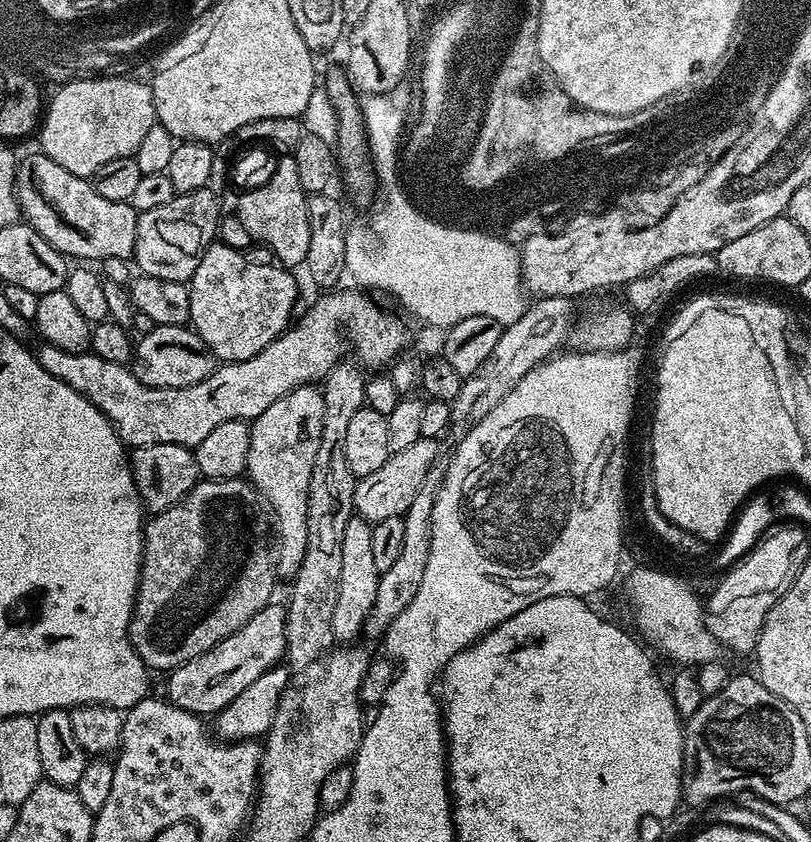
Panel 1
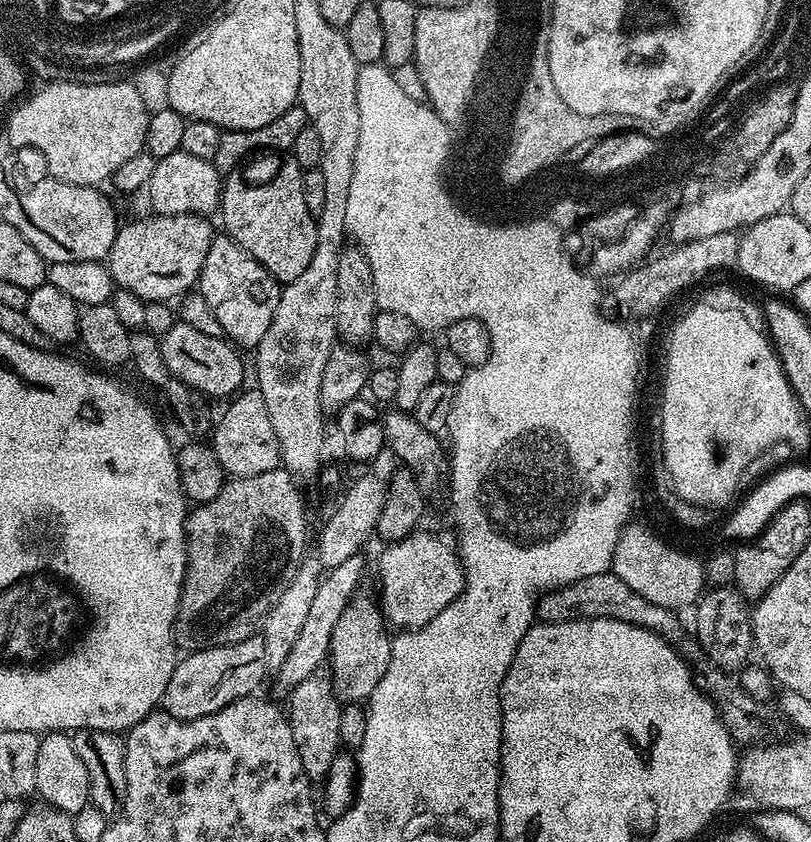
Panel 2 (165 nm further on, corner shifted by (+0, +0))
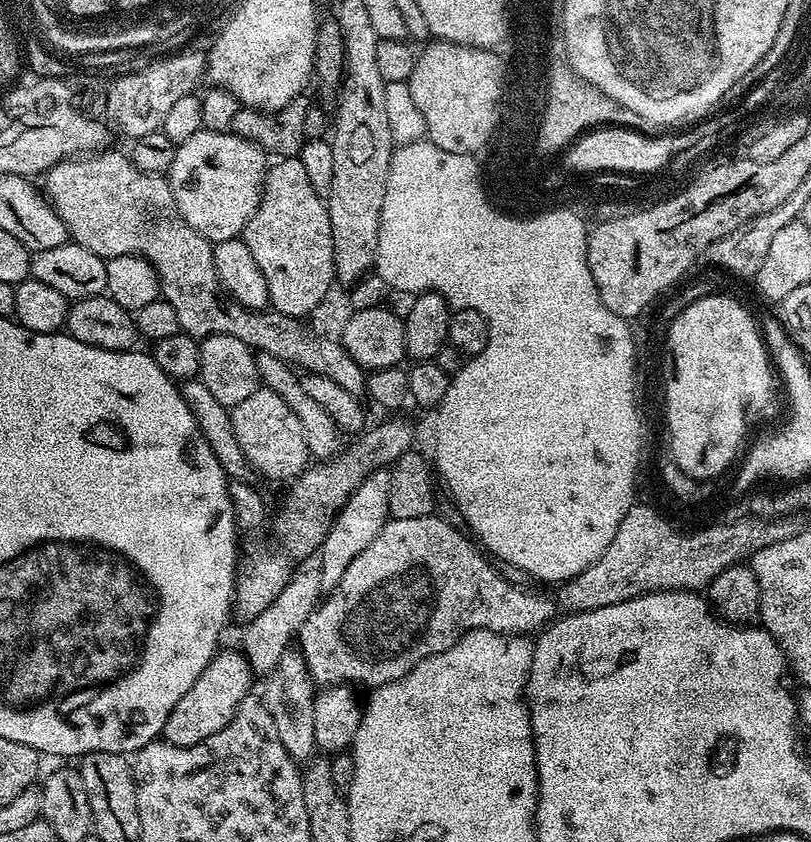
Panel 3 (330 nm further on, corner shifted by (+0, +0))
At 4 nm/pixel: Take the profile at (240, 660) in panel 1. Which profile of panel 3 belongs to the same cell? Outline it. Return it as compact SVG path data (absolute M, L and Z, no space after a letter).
M217 651L216 656L202 670L198 682L186 690L186 694L178 696L178 706L170 710L170 718L166 718L162 736L168 743L174 746L194 746L210 734L218 734L222 726L226 726L234 718L238 706L244 701L245 696L249 695L254 679L254 673L248 666L248 659L244 657L243 651L224 652Z

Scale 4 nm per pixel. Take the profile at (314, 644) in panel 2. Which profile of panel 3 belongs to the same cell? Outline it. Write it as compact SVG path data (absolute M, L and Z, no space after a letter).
M389 467L376 468L355 488L350 498L337 512L318 552L324 592L332 591L334 586L342 580L342 575L346 574L346 569L354 558L362 554L362 551L378 538L382 526L388 523L391 472Z

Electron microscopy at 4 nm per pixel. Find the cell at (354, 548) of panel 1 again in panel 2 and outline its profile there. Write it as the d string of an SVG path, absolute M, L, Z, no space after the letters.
M356 594L342 611L330 638L327 663L332 663L330 675L337 696L344 702L364 702L371 696L374 686L382 682L386 666L390 666L392 636L386 617L377 601Z

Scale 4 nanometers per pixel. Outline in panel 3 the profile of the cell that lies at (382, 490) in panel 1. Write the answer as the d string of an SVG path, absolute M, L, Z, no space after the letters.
M312 558L305 559L293 571L290 582L286 582L282 594L278 594L278 598L274 598L274 602L270 602L270 606L266 606L262 614L258 614L258 618L243 625L242 651L253 673L267 674L274 670L274 666L278 666L282 654L293 647L301 626L320 603L323 592L319 563Z

